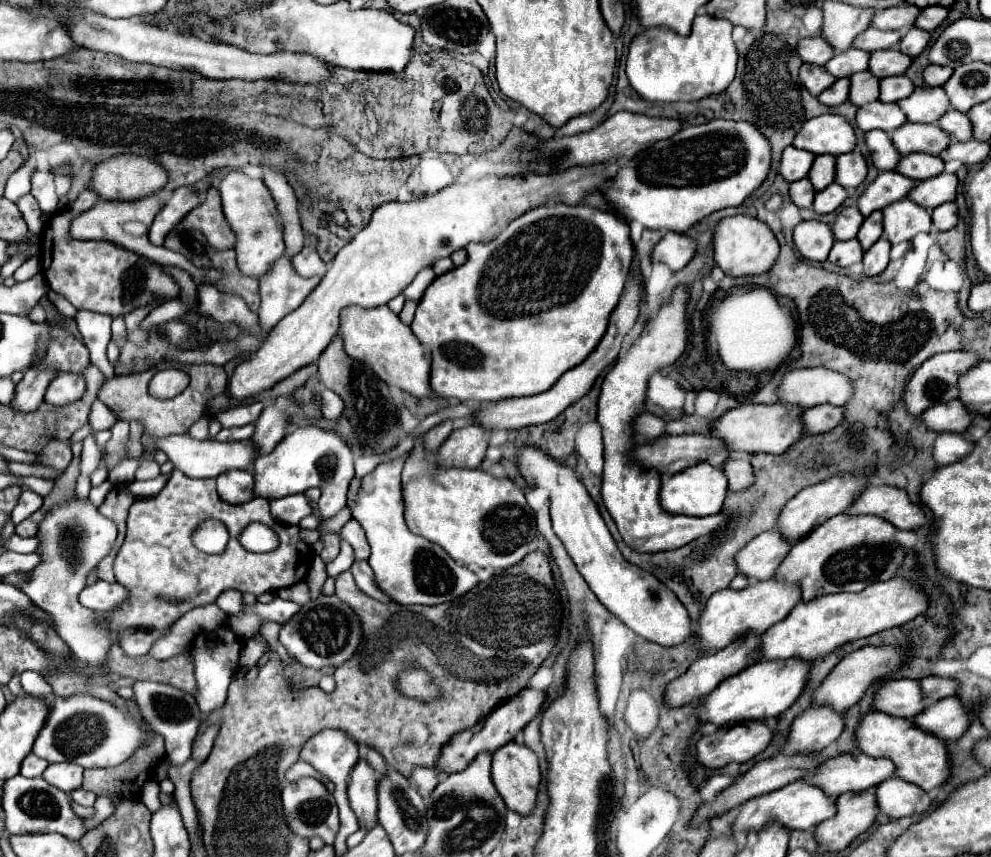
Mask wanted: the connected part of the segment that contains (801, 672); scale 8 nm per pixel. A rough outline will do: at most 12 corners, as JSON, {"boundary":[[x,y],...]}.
{"boundary":[[802,659],[756,661],[700,707],[724,727],[774,719],[808,685]]}

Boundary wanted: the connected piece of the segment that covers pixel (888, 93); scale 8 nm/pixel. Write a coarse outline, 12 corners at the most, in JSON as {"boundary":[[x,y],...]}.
{"boundary":[[906,75],[880,81],[880,101],[896,103],[912,95]]}

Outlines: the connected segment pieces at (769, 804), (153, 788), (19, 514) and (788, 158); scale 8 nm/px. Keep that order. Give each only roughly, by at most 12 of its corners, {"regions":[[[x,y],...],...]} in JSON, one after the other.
{"regions":[[[794,781],[746,801],[734,833],[776,819],[814,829],[836,811],[834,797]],[[146,781],[140,798],[154,813],[161,807],[159,783]],[[20,485],[22,495],[11,513],[16,525],[42,507],[38,493]],[[786,147],[780,173],[786,181],[808,177],[814,155]]]}

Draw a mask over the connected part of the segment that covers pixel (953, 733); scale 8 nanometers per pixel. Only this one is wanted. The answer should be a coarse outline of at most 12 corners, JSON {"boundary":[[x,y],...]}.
{"boundary":[[958,697],[928,705],[914,717],[920,729],[956,741],[970,727]]}

